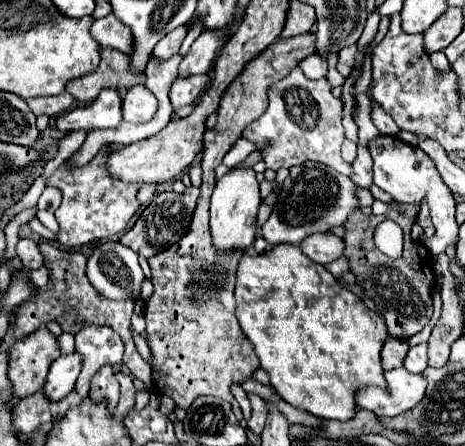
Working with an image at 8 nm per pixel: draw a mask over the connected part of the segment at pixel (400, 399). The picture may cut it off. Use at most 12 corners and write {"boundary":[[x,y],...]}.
{"boundary":[[385,371],[387,387],[357,389],[355,403],[399,415],[425,395],[425,379]]}

